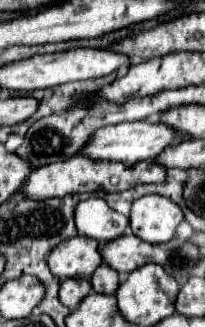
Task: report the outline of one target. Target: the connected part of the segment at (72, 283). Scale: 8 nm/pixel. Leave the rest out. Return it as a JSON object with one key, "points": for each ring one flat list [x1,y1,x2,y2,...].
{"points":[[63,279,59,287,59,301,73,311,89,291,91,283,85,279]]}

